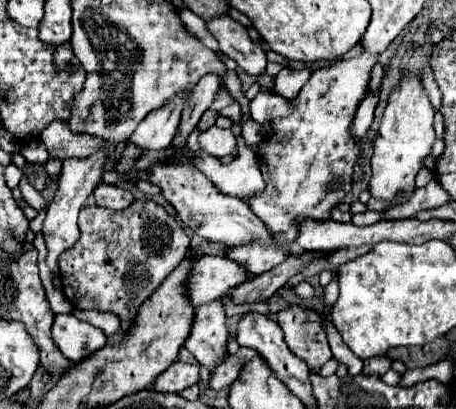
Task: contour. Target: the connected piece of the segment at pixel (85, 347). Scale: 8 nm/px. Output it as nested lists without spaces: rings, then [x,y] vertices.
[[[55,315],[53,339],[73,363],[81,363],[85,357],[107,345],[107,337],[101,329],[87,321],[79,321],[75,315]]]

